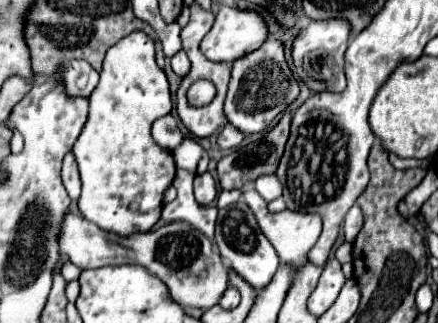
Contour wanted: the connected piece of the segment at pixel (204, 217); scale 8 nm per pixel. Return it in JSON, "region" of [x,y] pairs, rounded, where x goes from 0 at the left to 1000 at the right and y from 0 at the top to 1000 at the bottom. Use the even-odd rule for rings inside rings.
{"region":[[[406,529],[397,554],[397,579],[406,585],[406,610],[393,628],[379,628],[370,647],[370,678],[379,690],[420,684],[452,715],[461,715],[479,746],[489,746],[489,703],[493,703],[493,635],[461,641],[447,628],[438,604],[438,542],[429,529]]]}

